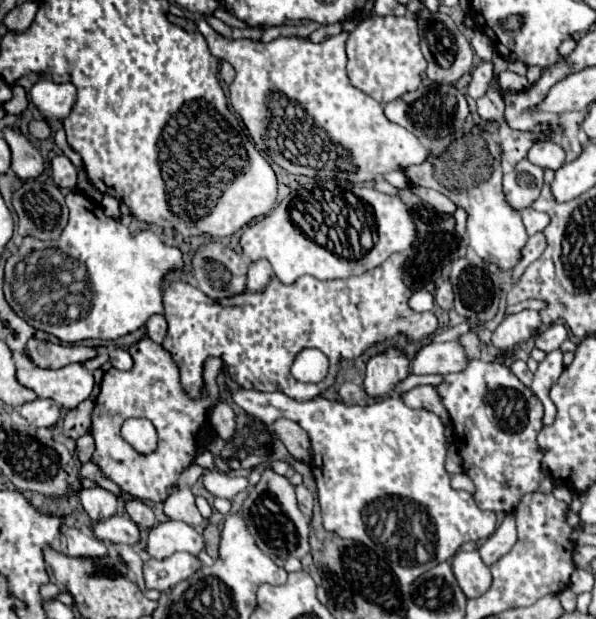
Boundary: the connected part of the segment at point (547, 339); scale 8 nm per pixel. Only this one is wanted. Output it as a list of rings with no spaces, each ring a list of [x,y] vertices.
[[[555,322],[535,336],[535,346],[545,354],[549,354],[551,350],[559,350],[559,346],[565,340],[567,340],[567,328],[561,322]]]

